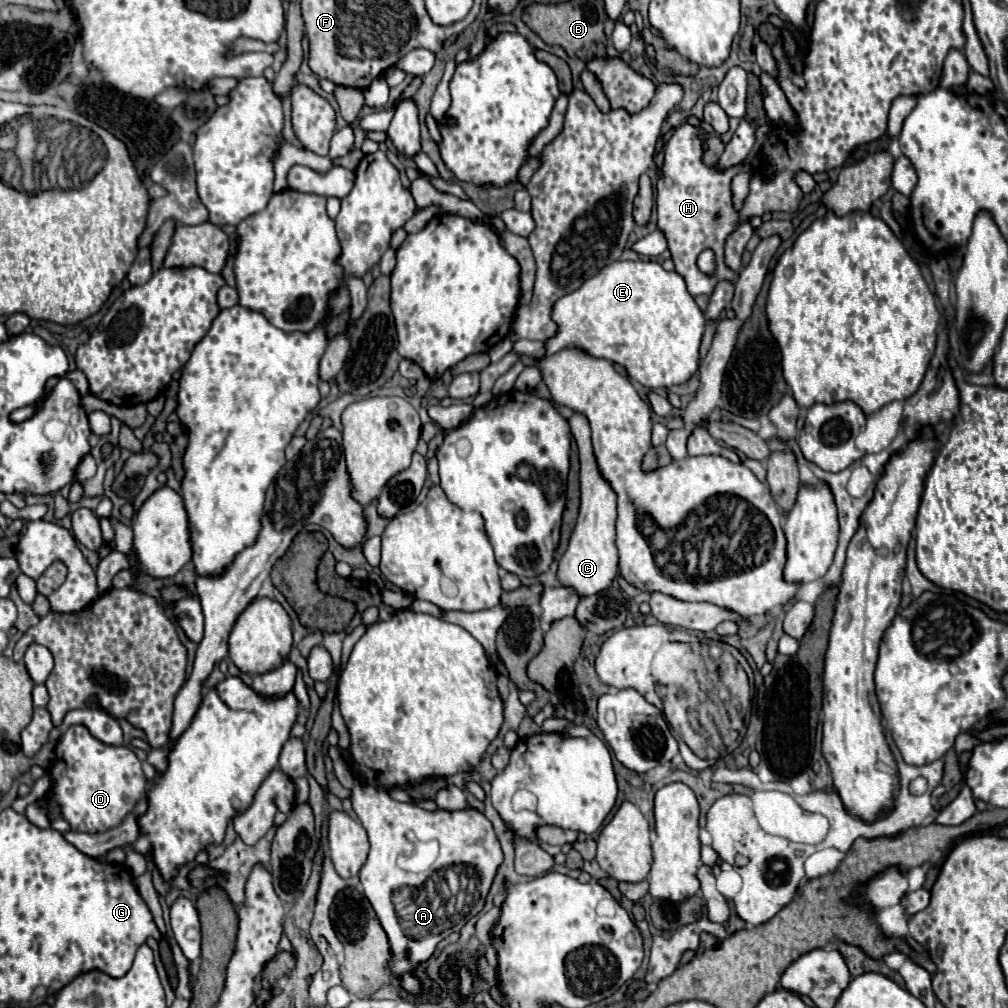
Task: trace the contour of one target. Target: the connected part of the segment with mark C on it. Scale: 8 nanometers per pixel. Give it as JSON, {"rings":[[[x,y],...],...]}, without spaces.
{"rings":[[[573,414],[569,418],[571,434],[579,448],[581,462],[581,510],[577,516],[577,524],[573,528],[569,546],[559,560],[557,568],[557,584],[565,588],[573,588],[581,598],[593,596],[601,590],[607,590],[617,576],[617,548],[615,548],[615,492],[607,488],[607,482],[599,476],[599,468],[595,468],[595,456],[591,452],[591,430],[583,416]]]}

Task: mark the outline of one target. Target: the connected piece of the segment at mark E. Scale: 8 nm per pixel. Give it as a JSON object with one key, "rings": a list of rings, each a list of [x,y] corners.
{"rings":[[[613,262],[597,272],[593,278],[585,280],[581,288],[559,298],[553,304],[553,322],[557,324],[557,334],[545,342],[545,356],[557,354],[565,348],[579,348],[593,358],[605,358],[613,364],[625,368],[627,376],[649,388],[671,388],[689,380],[699,364],[699,346],[705,330],[703,312],[697,308],[695,300],[689,296],[683,278],[677,272],[665,272],[657,262]]]}

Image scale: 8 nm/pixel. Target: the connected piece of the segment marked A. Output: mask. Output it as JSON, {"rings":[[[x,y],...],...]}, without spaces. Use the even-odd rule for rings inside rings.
{"rings":[[[355,784],[351,790],[351,802],[371,842],[369,858],[359,876],[367,900],[389,936],[391,950],[397,954],[393,956],[391,972],[403,976],[401,984],[405,990],[419,994],[419,982],[409,974],[411,968],[429,960],[435,946],[445,936],[459,932],[471,916],[481,912],[493,876],[503,862],[499,840],[491,822],[473,808],[463,812],[427,812],[419,806],[397,802],[387,790],[369,784]],[[407,832],[415,832],[419,840],[435,838],[441,844],[439,860],[421,874],[413,874],[397,866],[397,856],[401,856],[403,848],[409,844],[405,836]],[[405,950],[409,950],[411,956],[401,956]]]}

